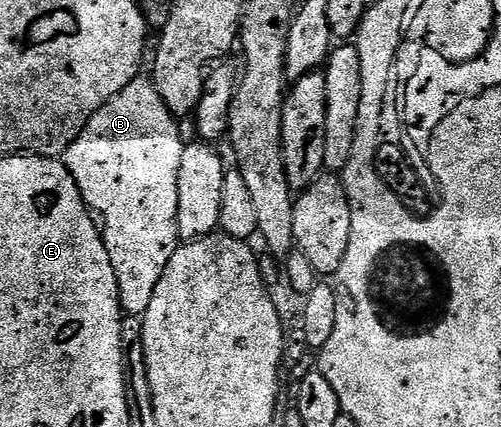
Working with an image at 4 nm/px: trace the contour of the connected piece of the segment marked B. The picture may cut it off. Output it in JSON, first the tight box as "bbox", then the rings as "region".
{"bbox":[63,76,187,316],"region":[[[138,76],[135,80],[131,80],[131,84],[127,84],[127,88],[123,88],[123,92],[111,96],[111,100],[107,100],[107,104],[103,104],[103,108],[99,108],[99,112],[91,116],[87,128],[83,128],[81,135],[63,151],[65,167],[71,172],[83,200],[103,227],[107,256],[111,256],[111,268],[115,268],[115,276],[119,284],[121,308],[129,316],[145,315],[151,304],[151,296],[155,296],[155,288],[159,288],[159,280],[163,280],[163,272],[167,272],[167,264],[171,264],[171,256],[175,256],[178,246],[183,242],[179,232],[179,164],[183,164],[183,148],[187,142],[186,139],[181,139],[181,130],[177,127],[177,122],[178,119],[167,108],[167,104],[163,104],[163,96],[159,96],[152,81],[148,77]]]}

